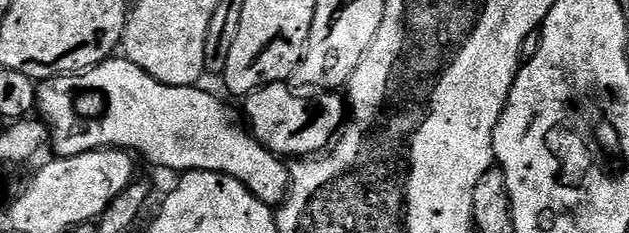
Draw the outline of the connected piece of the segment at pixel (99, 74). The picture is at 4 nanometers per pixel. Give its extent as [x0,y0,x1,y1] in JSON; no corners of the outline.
[37,55,289,207]

